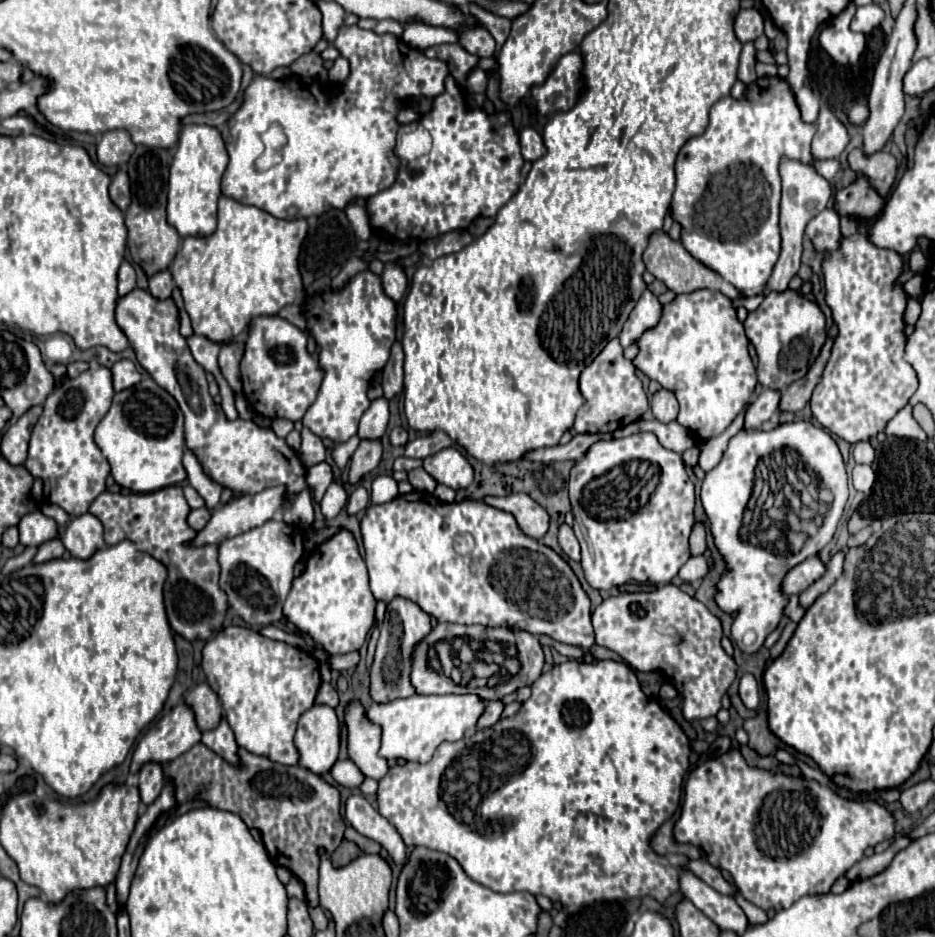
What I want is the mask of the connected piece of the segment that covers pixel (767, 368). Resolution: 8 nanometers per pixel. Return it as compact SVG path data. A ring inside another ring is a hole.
M790 288L784 290L782 294L766 294L762 304L754 312L750 312L748 318L744 320L744 328L746 328L748 340L754 344L756 354L758 354L758 368L756 368L758 382L764 388L774 388L774 390L782 390L790 382L804 378L826 342L826 316L822 314L816 302L806 300L796 290L790 290Z

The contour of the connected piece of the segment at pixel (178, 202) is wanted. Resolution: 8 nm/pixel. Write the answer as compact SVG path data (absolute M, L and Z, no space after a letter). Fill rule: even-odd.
M188 124L182 128L178 138L178 150L174 154L168 178L168 222L178 230L182 238L186 236L208 236L216 230L216 202L220 192L220 180L226 170L226 146L222 134L214 126Z

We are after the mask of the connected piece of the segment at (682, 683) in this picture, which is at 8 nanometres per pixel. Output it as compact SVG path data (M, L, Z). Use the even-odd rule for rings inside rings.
M666 584L652 592L612 596L594 610L592 620L594 620L596 644L618 652L632 668L640 672L660 670L662 674L670 676L670 682L684 696L684 704L682 704L684 718L698 720L698 718L716 716L716 712L722 708L720 700L736 678L736 664L734 658L728 656L720 646L720 638L722 638L720 620L712 616L702 602L688 596L674 584Z

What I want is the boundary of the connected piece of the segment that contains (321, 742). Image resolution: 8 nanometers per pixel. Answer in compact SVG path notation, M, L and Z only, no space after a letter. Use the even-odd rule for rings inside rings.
M314 704L298 720L294 744L300 752L300 766L314 774L324 774L338 758L340 750L340 722L334 708Z

